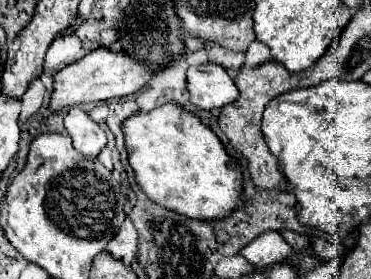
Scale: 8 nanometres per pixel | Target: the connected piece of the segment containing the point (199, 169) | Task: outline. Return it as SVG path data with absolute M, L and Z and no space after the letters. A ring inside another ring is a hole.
M163 104L149 114L137 112L135 116L127 118L123 132L129 162L135 170L135 180L155 204L161 204L163 208L175 210L177 214L195 220L219 220L233 214L235 208L243 206L243 174L239 162L227 154L221 140L195 114L185 112L177 104Z

